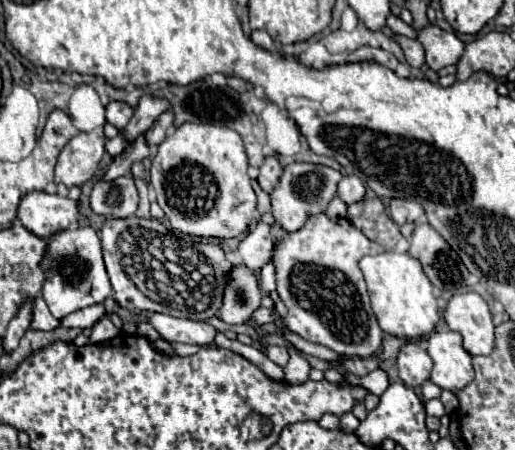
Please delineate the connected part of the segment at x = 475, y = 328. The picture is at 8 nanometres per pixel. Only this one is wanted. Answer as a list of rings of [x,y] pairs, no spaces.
[[[458,293],[448,299],[442,313],[446,325],[460,333],[470,355],[490,355],[494,349],[494,323],[486,301],[478,293]]]

